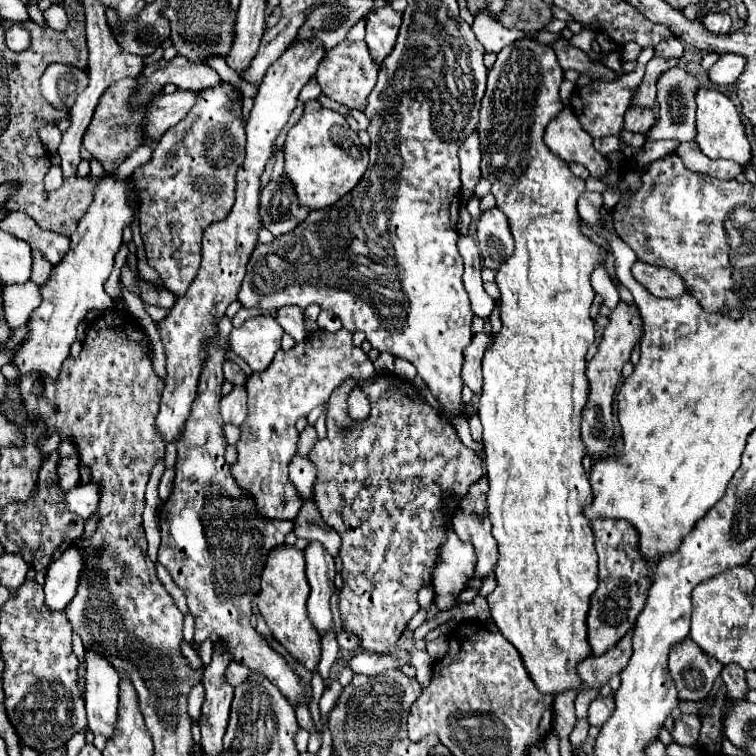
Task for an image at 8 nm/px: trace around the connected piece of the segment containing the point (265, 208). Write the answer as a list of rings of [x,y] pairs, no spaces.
[[[277,180],[269,182],[269,186],[261,192],[259,214],[263,226],[277,238],[303,222],[309,210],[297,202],[295,188],[289,180]]]

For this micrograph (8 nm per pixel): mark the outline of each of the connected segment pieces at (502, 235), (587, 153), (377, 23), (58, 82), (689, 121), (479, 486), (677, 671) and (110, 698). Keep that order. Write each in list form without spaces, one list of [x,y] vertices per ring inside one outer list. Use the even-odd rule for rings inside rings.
[[[497,208],[483,212],[477,222],[477,240],[485,268],[497,270],[513,252],[507,216]]]
[[[567,106],[545,128],[543,140],[555,156],[561,156],[565,162],[583,164],[591,176],[603,176],[609,168],[607,160],[593,148],[593,138],[581,128],[577,116]]]
[[[391,6],[379,8],[367,16],[365,42],[373,60],[383,62],[391,54],[401,26],[401,18],[403,14],[395,12]]]
[[[51,64],[41,76],[43,98],[57,110],[69,112],[75,98],[87,88],[89,72],[67,64]]]
[[[669,68],[661,74],[657,82],[657,100],[659,100],[659,120],[655,128],[645,132],[645,142],[675,138],[679,142],[695,142],[695,92],[697,80],[681,68]]]
[[[479,478],[471,484],[467,496],[461,500],[461,510],[453,518],[453,528],[461,540],[471,540],[477,554],[475,576],[485,578],[497,564],[497,544],[491,536],[491,522],[487,516],[487,478]]]
[[[685,638],[669,652],[669,672],[681,700],[703,700],[709,696],[723,664],[707,656],[695,642]]]
[[[85,648],[85,702],[89,730],[111,738],[117,720],[119,672],[91,648]]]

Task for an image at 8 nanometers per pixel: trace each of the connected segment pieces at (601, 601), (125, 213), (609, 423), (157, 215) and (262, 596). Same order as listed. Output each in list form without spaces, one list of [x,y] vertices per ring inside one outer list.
[[[593,520],[595,546],[599,554],[599,588],[591,596],[591,610],[587,618],[589,642],[595,656],[613,648],[633,626],[645,606],[651,588],[647,562],[637,550],[637,532],[625,520]]]
[[[107,174],[105,180],[95,186],[95,200],[81,218],[77,230],[71,234],[69,252],[57,266],[53,266],[51,278],[45,286],[41,286],[43,302],[29,314],[29,330],[25,340],[11,358],[11,364],[19,370],[17,378],[13,380],[15,386],[31,372],[39,372],[41,376],[55,380],[63,360],[69,356],[69,348],[75,342],[75,330],[85,314],[93,308],[109,310],[113,306],[113,300],[105,294],[103,284],[109,278],[113,270],[113,258],[123,244],[123,228],[133,222],[133,208],[127,202],[127,190],[127,184],[115,182],[111,174]]]
[[[619,300],[615,310],[609,312],[609,324],[603,332],[603,340],[597,348],[597,354],[587,364],[587,378],[589,378],[589,402],[583,410],[583,422],[581,422],[581,438],[587,446],[589,456],[607,454],[609,446],[613,444],[615,434],[615,422],[613,422],[613,394],[621,380],[621,368],[629,362],[629,356],[633,348],[641,342],[643,336],[643,320],[637,310],[637,306],[629,306]]]
[[[227,82],[203,88],[199,92],[199,102],[195,102],[191,112],[163,134],[159,144],[153,148],[151,160],[133,172],[135,192],[141,206],[139,228],[145,242],[147,262],[159,272],[165,288],[171,290],[175,296],[183,296],[191,280],[197,276],[201,264],[199,240],[203,230],[209,224],[223,220],[223,216],[227,216],[231,204],[235,202],[235,174],[245,160],[247,140],[243,132],[243,120],[235,116],[235,112],[231,112],[231,96],[235,96],[235,92],[241,92],[239,86]]]
[[[279,544],[267,556],[267,564],[261,576],[261,590],[257,594],[257,608],[265,618],[273,636],[281,642],[281,646],[295,656],[307,670],[315,670],[321,656],[321,636],[313,628],[307,616],[307,598],[309,598],[309,582],[305,576],[305,556],[303,550],[295,546]]]

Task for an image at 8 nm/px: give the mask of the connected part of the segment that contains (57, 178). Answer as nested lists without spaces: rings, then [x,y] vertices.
[[[53,164],[53,166],[49,168],[49,172],[45,174],[45,188],[47,188],[47,190],[57,190],[57,188],[61,188],[61,184],[63,184],[61,168],[59,168],[57,164]]]

